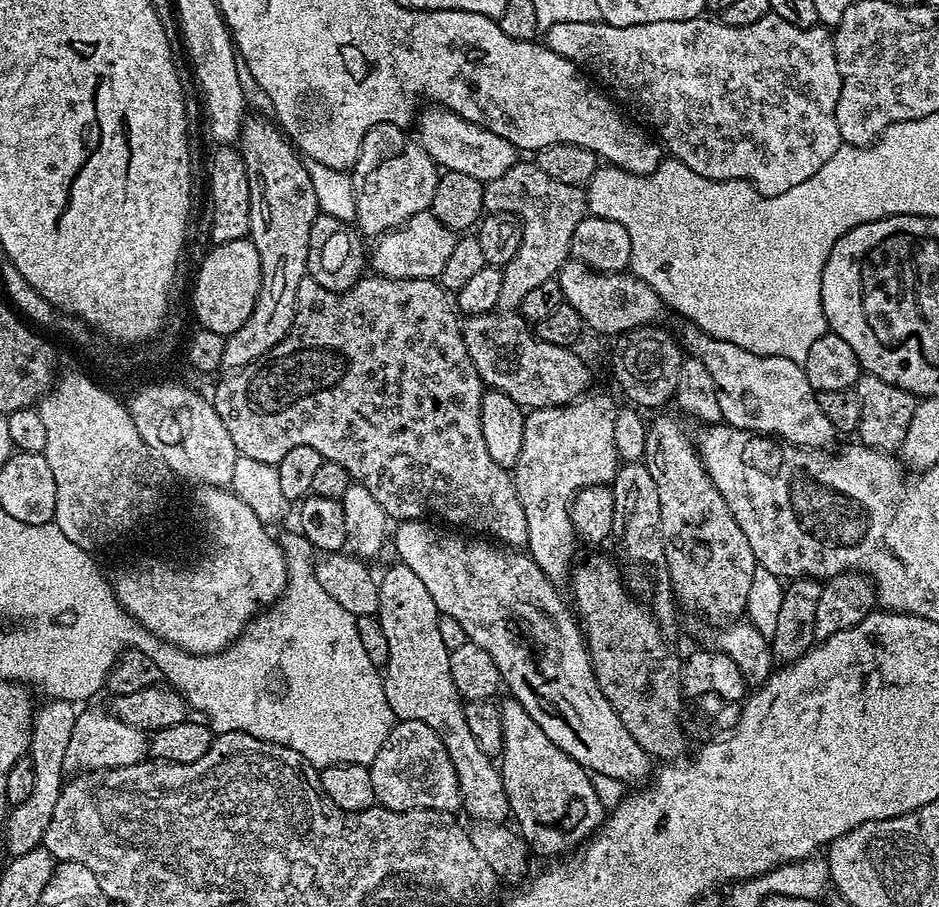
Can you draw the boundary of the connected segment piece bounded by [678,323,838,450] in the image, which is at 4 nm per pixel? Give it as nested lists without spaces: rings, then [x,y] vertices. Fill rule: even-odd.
[[[685,323],[684,329],[678,332],[678,339],[683,351],[688,356],[698,358],[710,378],[714,378],[714,390],[718,390],[718,406],[722,410],[722,421],[731,428],[741,428],[747,432],[754,432],[757,436],[770,436],[779,438],[785,444],[795,444],[797,448],[815,448],[824,450],[829,447],[832,439],[838,436],[835,428],[830,426],[826,414],[816,401],[816,393],[810,386],[801,365],[790,362],[790,358],[777,356],[755,356],[750,350],[742,350],[742,346],[734,346],[734,342],[722,342],[706,334],[698,326]]]

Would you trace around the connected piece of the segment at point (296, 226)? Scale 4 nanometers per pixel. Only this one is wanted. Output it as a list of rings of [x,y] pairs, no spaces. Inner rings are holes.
[[[252,114],[245,119],[240,128],[238,141],[240,157],[244,159],[248,185],[250,186],[250,226],[248,236],[253,246],[258,250],[258,258],[262,266],[260,289],[254,310],[250,318],[238,330],[226,337],[226,350],[222,350],[224,368],[235,370],[245,368],[250,362],[265,356],[290,330],[296,313],[298,298],[298,282],[306,278],[308,270],[308,247],[310,246],[310,226],[314,226],[320,212],[318,198],[314,198],[314,185],[310,182],[310,174],[306,174],[306,166],[301,153],[297,151],[291,140],[271,119],[260,114]]]

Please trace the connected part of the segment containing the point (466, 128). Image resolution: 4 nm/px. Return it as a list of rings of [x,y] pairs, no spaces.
[[[437,104],[427,105],[428,108],[424,109],[424,107],[419,111],[417,115],[416,124],[418,126],[418,142],[422,148],[426,150],[428,154],[430,154],[431,158],[435,163],[443,169],[444,172],[457,172],[458,174],[470,174],[470,178],[478,178],[479,180],[483,180],[485,182],[493,180],[494,178],[498,178],[502,174],[506,174],[506,170],[510,170],[510,166],[514,166],[518,162],[518,150],[514,147],[510,142],[506,142],[506,138],[502,138],[498,134],[494,134],[490,129],[484,128],[481,124],[475,124],[474,122],[470,122],[466,118],[462,118],[458,114],[454,114],[448,108],[443,108]]]

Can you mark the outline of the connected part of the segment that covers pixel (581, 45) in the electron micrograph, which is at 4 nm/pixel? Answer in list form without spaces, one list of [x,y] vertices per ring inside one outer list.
[[[771,14],[758,18],[754,26],[726,26],[716,18],[638,26],[558,22],[542,36],[551,52],[591,74],[617,101],[633,104],[675,159],[685,164],[687,160],[704,160],[702,156],[706,160],[722,158],[726,164],[718,166],[718,180],[747,180],[763,196],[777,196],[806,178],[814,178],[842,147],[836,121],[842,80],[832,38],[827,27],[790,26]]]

